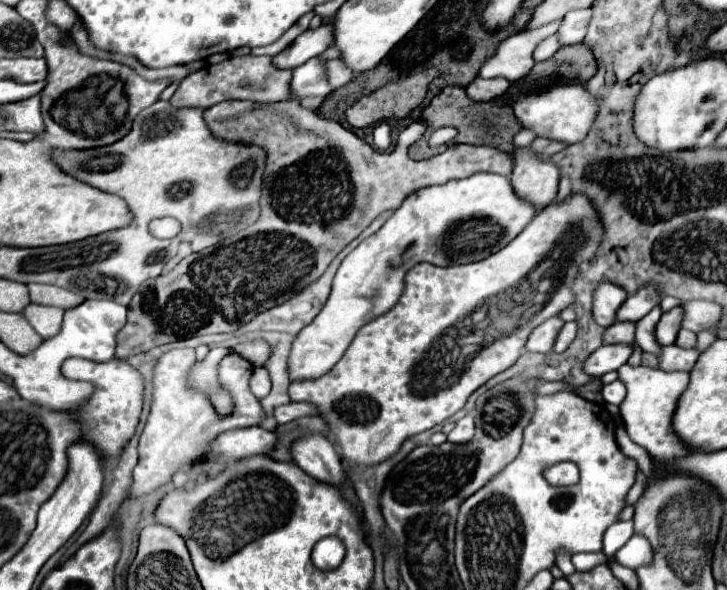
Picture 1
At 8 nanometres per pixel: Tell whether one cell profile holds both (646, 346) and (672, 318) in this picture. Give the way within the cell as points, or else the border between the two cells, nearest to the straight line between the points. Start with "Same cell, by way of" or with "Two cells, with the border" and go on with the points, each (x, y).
Two cells, with the border (663, 346), (659, 345), (657, 339), (655, 339), (655, 327), (664, 312)

